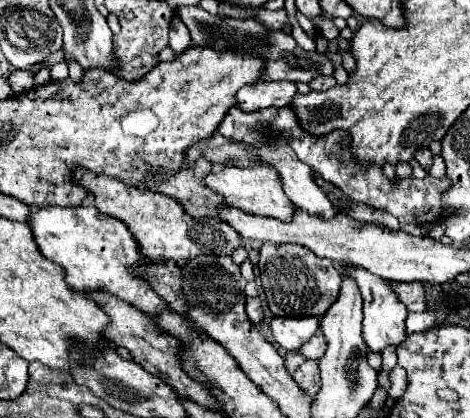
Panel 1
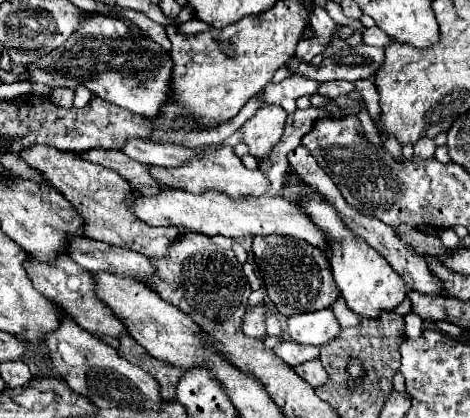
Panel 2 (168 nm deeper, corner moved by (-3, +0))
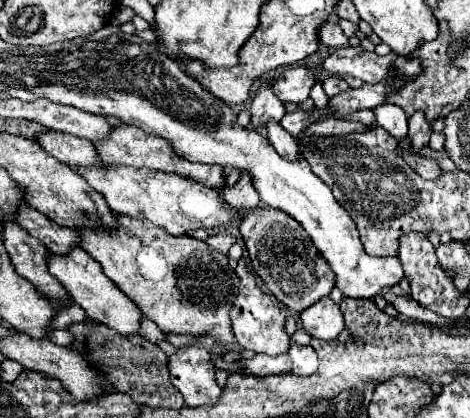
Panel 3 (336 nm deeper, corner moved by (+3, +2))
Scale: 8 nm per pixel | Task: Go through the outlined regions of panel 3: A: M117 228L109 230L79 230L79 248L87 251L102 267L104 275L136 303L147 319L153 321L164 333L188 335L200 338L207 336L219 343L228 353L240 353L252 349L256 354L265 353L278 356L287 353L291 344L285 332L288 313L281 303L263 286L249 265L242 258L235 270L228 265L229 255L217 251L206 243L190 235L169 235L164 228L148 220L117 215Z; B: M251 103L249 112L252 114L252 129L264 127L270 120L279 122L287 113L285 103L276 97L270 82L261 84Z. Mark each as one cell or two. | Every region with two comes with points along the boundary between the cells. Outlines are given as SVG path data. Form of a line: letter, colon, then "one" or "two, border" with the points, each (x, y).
A: two, border (235, 270), (239, 278), (239, 287), (229, 311), (229, 321), (236, 341), (243, 348)
B: one

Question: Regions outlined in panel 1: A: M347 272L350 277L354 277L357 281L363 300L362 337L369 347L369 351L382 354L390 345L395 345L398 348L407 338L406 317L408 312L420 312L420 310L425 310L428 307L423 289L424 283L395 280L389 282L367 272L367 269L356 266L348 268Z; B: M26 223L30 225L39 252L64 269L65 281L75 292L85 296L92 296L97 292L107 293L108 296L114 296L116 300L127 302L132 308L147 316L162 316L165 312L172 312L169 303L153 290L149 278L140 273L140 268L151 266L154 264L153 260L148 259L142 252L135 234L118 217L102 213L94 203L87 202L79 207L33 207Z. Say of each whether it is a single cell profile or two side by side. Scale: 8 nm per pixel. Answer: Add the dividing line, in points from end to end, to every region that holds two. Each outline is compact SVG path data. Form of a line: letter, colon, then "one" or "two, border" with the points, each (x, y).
A: two, border (389, 282), (389, 288), (408, 311)
B: one

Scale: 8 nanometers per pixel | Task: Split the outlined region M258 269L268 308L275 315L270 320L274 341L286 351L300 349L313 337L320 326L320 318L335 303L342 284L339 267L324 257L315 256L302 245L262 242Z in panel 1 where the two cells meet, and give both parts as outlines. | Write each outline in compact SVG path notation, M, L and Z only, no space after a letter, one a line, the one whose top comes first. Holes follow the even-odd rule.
M262 242L258 269L268 308L275 316L323 318L335 303L342 284L339 267L324 257L315 256L302 245Z
M275 316L270 320L270 330L274 341L286 351L300 349L313 337L320 326L319 317Z

